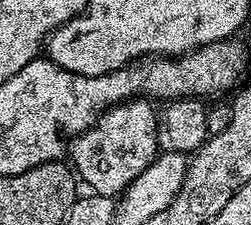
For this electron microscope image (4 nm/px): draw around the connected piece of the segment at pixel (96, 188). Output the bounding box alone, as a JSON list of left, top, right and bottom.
[71,98,159,197]

